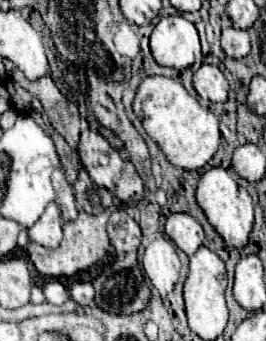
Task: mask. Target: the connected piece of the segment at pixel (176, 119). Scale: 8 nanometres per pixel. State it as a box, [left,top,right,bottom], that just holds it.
[134,77,220,169]

